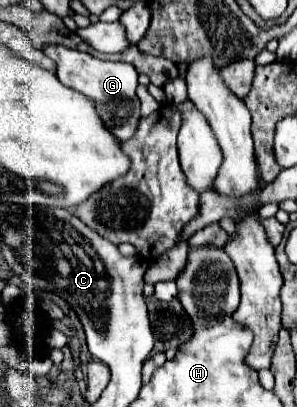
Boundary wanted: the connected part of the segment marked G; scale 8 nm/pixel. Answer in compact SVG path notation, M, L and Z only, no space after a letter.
M46 46L44 54L56 62L58 78L62 84L90 96L96 102L98 114L102 116L106 128L120 142L126 142L128 138L134 136L138 122L140 122L140 102L136 96L138 72L134 66L122 64L122 62L104 62L104 60L98 60L98 58L86 54L86 52L70 50L66 46Z

